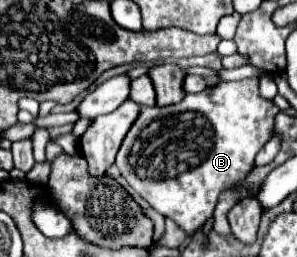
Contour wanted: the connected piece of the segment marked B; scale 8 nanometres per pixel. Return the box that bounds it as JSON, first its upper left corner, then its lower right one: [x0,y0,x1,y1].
[116,77,280,233]

